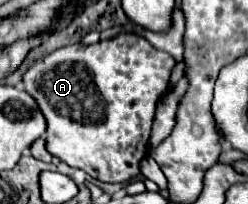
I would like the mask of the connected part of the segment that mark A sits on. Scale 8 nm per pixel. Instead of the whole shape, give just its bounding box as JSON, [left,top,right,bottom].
[23,32,177,182]

